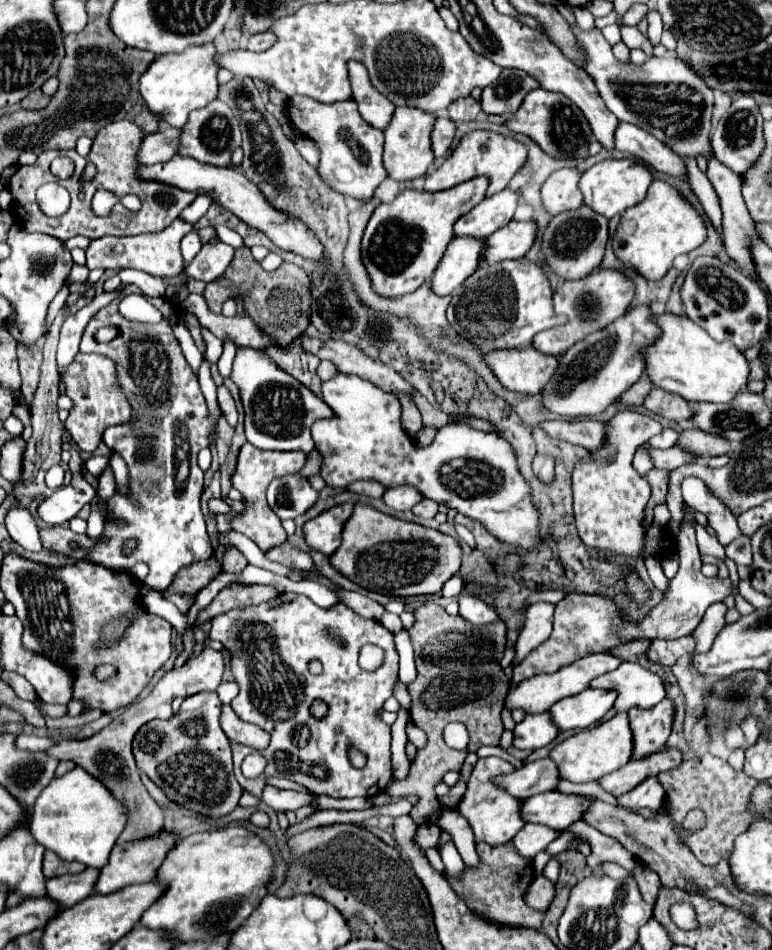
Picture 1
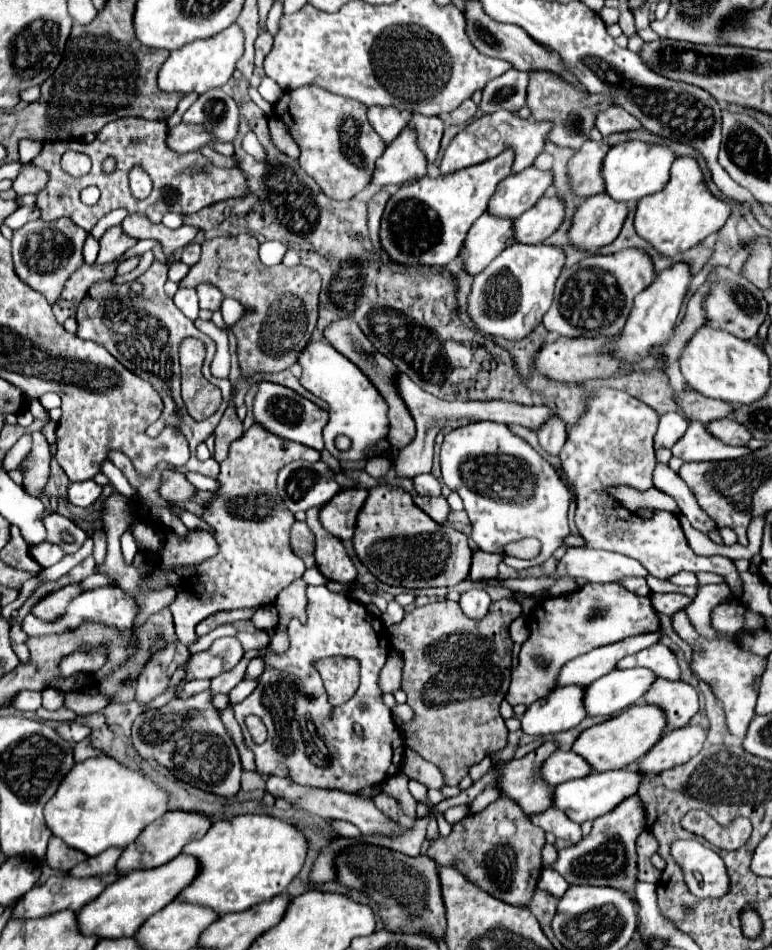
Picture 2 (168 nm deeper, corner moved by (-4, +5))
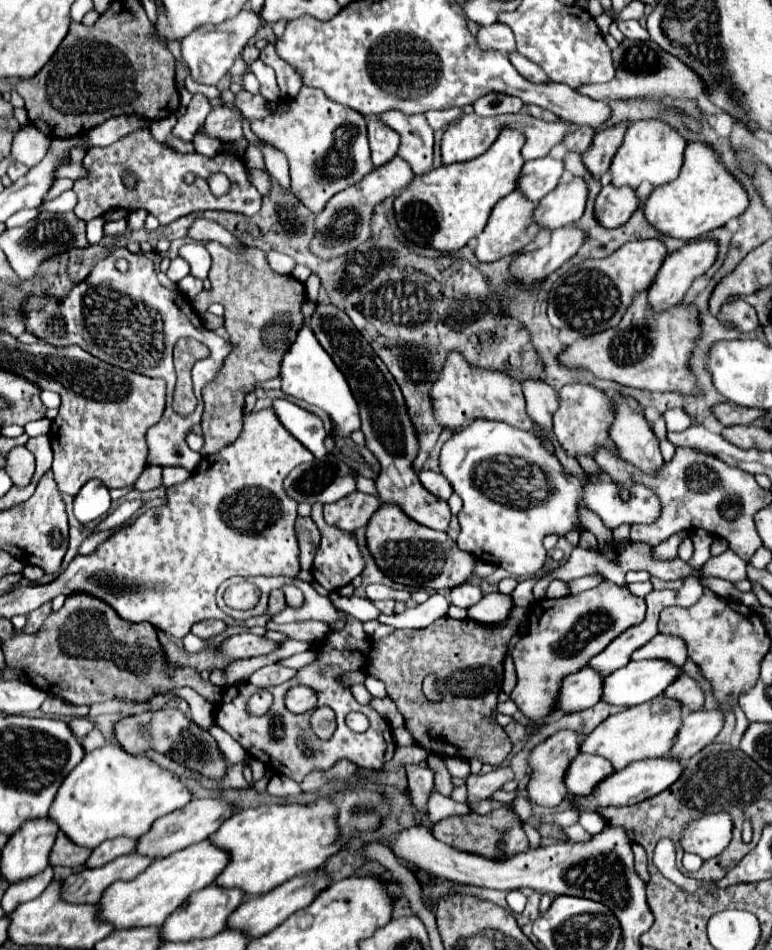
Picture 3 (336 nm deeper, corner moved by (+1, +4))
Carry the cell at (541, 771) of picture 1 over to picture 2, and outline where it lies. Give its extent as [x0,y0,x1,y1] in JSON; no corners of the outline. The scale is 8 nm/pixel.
[541,750,593,786]

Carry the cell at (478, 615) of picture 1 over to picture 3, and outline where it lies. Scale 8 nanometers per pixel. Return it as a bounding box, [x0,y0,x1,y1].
[450,583,482,609]

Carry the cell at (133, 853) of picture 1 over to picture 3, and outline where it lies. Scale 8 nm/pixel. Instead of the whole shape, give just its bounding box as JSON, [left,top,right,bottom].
[136,799,234,859]

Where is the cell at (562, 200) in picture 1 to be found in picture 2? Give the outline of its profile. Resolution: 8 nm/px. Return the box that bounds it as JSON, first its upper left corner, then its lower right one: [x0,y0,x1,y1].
[569,140,609,196]

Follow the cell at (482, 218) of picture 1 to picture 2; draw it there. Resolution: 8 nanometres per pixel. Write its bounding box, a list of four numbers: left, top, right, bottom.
[489,166,553,218]

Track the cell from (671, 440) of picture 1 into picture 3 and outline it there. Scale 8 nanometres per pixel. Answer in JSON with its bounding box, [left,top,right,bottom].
[664,409,692,431]

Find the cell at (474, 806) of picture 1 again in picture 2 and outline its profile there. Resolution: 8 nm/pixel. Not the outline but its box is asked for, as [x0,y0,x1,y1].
[497,742,557,816]

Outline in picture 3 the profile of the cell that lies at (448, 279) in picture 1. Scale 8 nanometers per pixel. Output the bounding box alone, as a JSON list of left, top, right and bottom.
[474,191,540,263]

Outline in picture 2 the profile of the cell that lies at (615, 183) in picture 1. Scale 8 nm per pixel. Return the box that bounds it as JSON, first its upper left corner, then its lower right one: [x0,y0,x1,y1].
[603,140,677,202]

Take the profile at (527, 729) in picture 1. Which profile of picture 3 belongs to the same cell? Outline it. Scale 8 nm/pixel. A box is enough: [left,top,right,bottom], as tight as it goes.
[554,667,602,715]

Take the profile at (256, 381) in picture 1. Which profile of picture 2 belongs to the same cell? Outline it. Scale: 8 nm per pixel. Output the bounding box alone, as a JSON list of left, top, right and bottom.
[253,382,329,450]

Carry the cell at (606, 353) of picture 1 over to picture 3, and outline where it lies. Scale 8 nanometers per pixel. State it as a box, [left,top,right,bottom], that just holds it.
[648,239,718,313]

